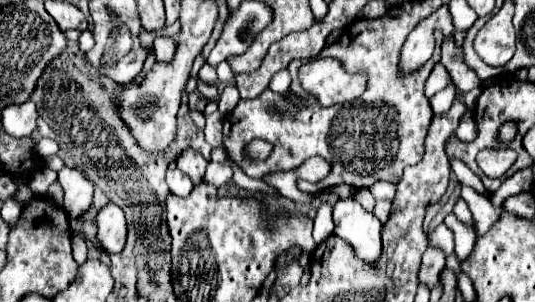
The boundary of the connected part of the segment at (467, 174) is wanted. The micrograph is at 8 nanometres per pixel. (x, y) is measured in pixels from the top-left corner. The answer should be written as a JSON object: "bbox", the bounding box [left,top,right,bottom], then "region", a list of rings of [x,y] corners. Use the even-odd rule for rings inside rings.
{"bbox":[450,157,492,198],"region":[[[452,157],[450,163],[452,163],[452,171],[460,184],[472,187],[476,192],[488,198],[491,197],[492,193],[485,189],[481,179],[465,163],[456,157]]]}

